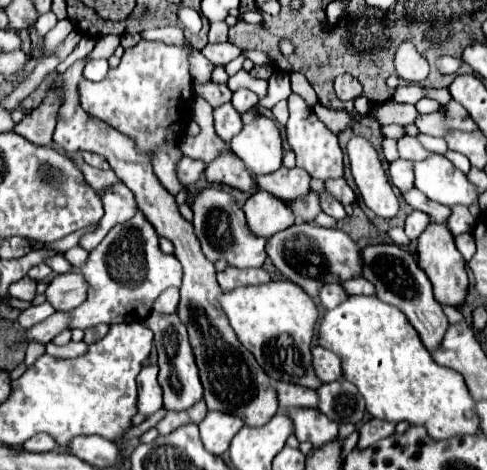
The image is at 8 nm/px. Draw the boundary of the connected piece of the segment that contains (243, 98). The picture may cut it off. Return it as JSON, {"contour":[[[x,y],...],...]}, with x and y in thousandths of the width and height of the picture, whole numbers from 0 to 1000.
{"contour":[[[487,189],[487,194],[478,198],[474,219],[478,219],[478,228],[483,228],[491,240],[503,240],[503,236],[511,236],[515,228],[528,223],[528,211],[532,211],[532,206],[528,206],[520,194],[511,194],[511,189]]]}

